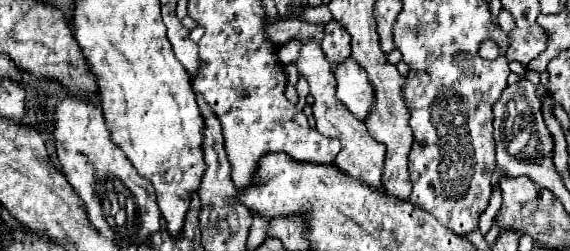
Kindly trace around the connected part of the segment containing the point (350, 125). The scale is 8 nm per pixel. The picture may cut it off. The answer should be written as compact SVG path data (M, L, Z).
M308 39L302 43L302 49L300 49L300 57L294 61L296 69L304 75L304 79L310 83L310 95L314 97L314 119L316 119L316 129L326 135L326 137L338 137L340 143L342 143L342 151L338 153L336 157L336 163L338 167L366 183L366 185L372 185L376 189L382 187L380 179L382 179L382 167L384 167L384 153L386 153L386 147L382 143L378 143L376 139L372 139L366 131L366 125L360 123L360 119L356 119L346 107L344 103L338 101L336 97L336 77L332 75L332 67L330 63L324 59L324 53L320 51L320 43L316 39Z

